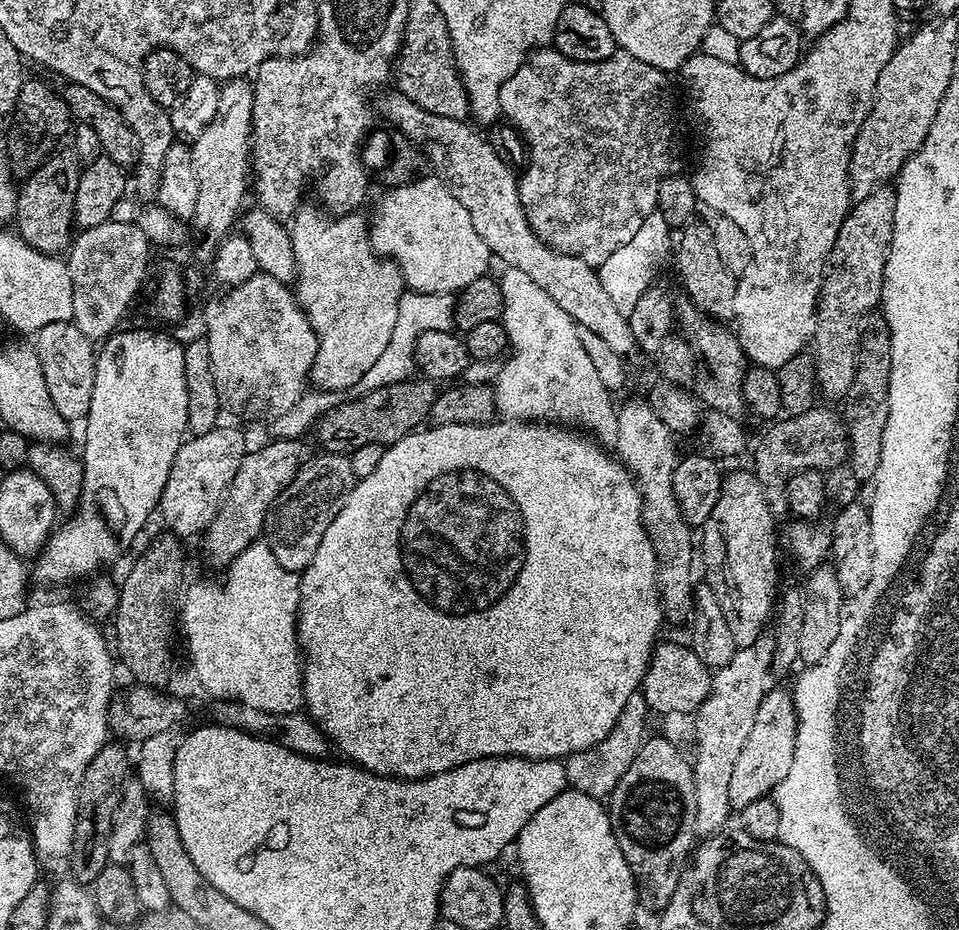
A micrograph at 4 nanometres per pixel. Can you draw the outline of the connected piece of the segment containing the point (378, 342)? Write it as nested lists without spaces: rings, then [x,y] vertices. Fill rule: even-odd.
[[[304,202],[290,220],[293,256],[296,259],[294,295],[318,338],[311,383],[316,383],[315,387],[319,390],[340,394],[344,392],[343,388],[356,388],[370,366],[381,357],[382,350],[389,345],[390,334],[399,315],[399,300],[406,292],[406,285],[399,266],[392,260],[377,256],[372,248],[368,241],[369,221],[365,217],[363,220],[360,214],[333,215],[324,220],[325,213],[320,212],[316,212],[314,205]]]

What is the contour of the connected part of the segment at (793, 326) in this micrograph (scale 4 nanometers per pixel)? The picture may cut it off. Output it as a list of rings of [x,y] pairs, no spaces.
[[[856,4],[856,8],[848,8],[847,16],[843,20],[838,21],[821,35],[824,37],[809,52],[807,49],[801,55],[800,61],[791,70],[778,78],[756,80],[733,61],[732,65],[728,60],[719,60],[716,56],[703,56],[703,54],[691,56],[678,70],[678,76],[684,79],[684,88],[692,99],[692,108],[700,119],[700,128],[704,131],[704,153],[700,156],[700,169],[690,176],[696,199],[703,207],[705,204],[706,207],[713,208],[713,213],[734,218],[734,222],[738,222],[738,226],[746,230],[746,238],[750,238],[752,243],[752,265],[737,279],[734,290],[734,331],[740,339],[744,355],[753,365],[773,370],[781,368],[783,364],[790,362],[790,358],[799,356],[805,351],[806,345],[811,341],[812,333],[816,331],[816,304],[820,301],[820,287],[824,281],[825,271],[829,267],[828,255],[832,253],[842,222],[848,217],[848,209],[854,203],[850,179],[852,144],[876,98],[878,74],[882,74],[882,68],[890,62],[891,56],[897,50],[896,26],[898,26],[898,16],[872,16],[868,8],[860,12],[860,4]]]

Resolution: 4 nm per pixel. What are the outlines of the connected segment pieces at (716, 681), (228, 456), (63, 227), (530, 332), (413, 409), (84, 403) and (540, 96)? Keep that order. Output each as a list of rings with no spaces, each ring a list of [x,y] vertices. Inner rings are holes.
[[[765,632],[750,646],[737,649],[730,662],[715,669],[710,693],[695,711],[696,756],[692,758],[692,765],[695,780],[695,828],[699,837],[710,837],[727,825],[725,822],[732,810],[729,806],[731,771],[748,740],[756,712],[771,687],[775,645],[775,635]]]
[[[217,427],[201,436],[185,439],[170,466],[170,476],[174,476],[176,490],[172,498],[162,496],[158,516],[164,519],[169,533],[177,538],[199,537],[208,524],[216,517],[224,494],[228,491],[238,466],[244,460],[246,445],[244,436],[236,428]]]
[[[53,154],[19,185],[16,197],[15,231],[29,246],[39,252],[60,254],[74,239],[74,198],[82,171],[71,155]]]
[[[505,267],[504,273],[498,276],[502,292],[504,314],[502,323],[508,335],[508,348],[505,365],[494,383],[497,413],[508,422],[547,422],[557,426],[571,426],[591,434],[601,445],[608,446],[616,438],[617,405],[612,405],[613,393],[598,378],[594,362],[590,362],[582,342],[578,342],[577,323],[522,270]]]
[[[425,378],[407,379],[365,391],[360,397],[343,401],[321,416],[316,424],[318,440],[327,453],[335,455],[349,455],[366,445],[390,445],[425,423],[429,410],[433,408],[437,391],[437,385]]]
[[[63,320],[42,326],[42,330],[35,332],[34,347],[38,362],[42,362],[42,378],[46,378],[46,390],[50,390],[54,410],[58,410],[58,414],[69,422],[83,421],[90,410],[90,394],[94,394],[98,352],[93,341],[88,340],[76,324]]]
[[[540,46],[528,53],[524,63],[520,64],[518,70],[514,70],[512,77],[504,83],[500,91],[500,111],[503,119],[524,137],[526,145],[527,164],[523,169],[524,177],[518,180],[520,206],[532,233],[543,244],[549,244],[562,254],[580,258],[587,264],[599,266],[614,250],[630,242],[630,238],[638,233],[648,214],[657,211],[658,186],[667,176],[673,175],[675,168],[672,167],[676,164],[676,156],[672,153],[672,147],[676,144],[676,112],[672,109],[672,88],[668,85],[668,80],[669,77],[660,69],[623,50],[617,50],[610,58],[598,62],[578,62],[566,60],[554,46]]]

